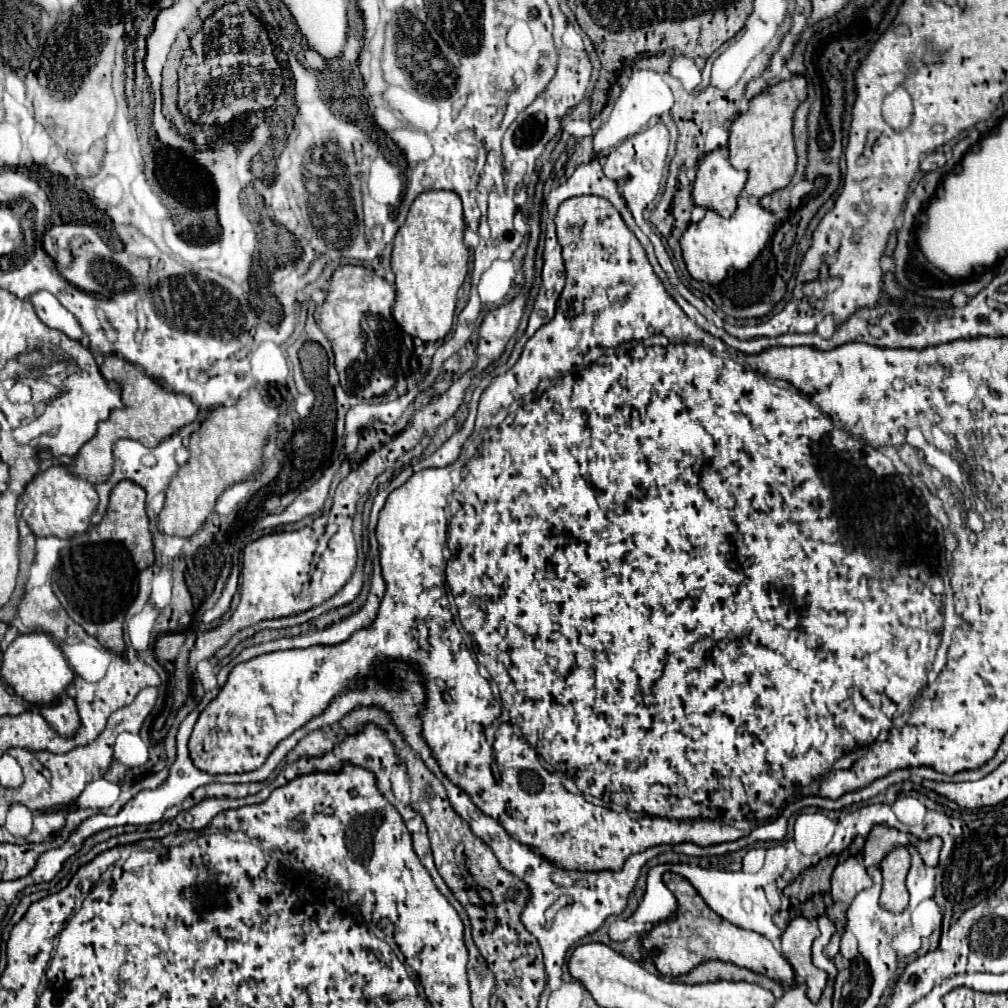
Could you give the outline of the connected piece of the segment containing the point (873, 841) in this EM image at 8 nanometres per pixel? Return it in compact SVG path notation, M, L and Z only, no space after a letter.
M874 826L866 838L864 846L864 864L868 870L878 868L882 858L892 852L898 846L908 846L908 844L918 844L920 840L908 832L900 832L890 826Z

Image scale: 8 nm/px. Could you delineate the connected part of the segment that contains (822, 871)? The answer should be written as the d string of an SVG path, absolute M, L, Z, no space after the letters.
M838 856L822 859L817 865L805 870L783 893L790 899L792 906L804 903L816 894L829 893L830 880L834 866L838 864Z

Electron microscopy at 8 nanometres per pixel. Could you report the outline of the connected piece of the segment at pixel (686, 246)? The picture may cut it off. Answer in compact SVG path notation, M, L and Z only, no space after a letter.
M748 196L738 198L738 208L730 218L722 218L714 210L708 210L706 216L700 222L690 224L684 236L680 238L684 262L690 276L700 282L718 284L726 276L746 270L758 258L766 242L772 238L774 228L776 228L774 214L764 210L758 200Z

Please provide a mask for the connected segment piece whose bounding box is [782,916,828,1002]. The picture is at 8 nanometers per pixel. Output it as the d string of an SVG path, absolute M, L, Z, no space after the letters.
M794 918L782 934L782 954L794 966L796 978L808 986L808 998L818 1002L828 974L812 964L812 942L820 936L817 919Z

